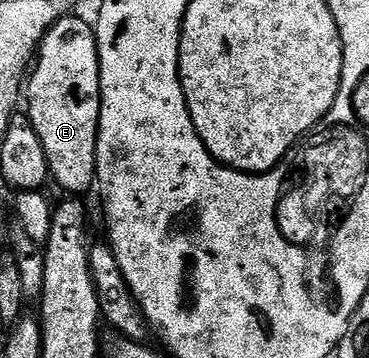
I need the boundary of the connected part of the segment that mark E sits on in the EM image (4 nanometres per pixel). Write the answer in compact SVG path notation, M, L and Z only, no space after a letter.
M66 16L57 19L57 23L45 33L45 38L42 40L35 55L35 65L32 67L31 73L27 78L27 102L29 98L27 113L31 124L35 128L35 132L39 136L39 140L43 146L43 152L47 154L50 179L52 179L54 183L57 181L58 184L69 193L66 195L81 196L81 193L83 193L89 185L91 187L94 185L97 177L97 129L99 128L99 112L101 111L101 73L99 72L99 52L97 51L97 35L94 27L90 25L90 23L88 26L81 18L73 17L74 16Z

